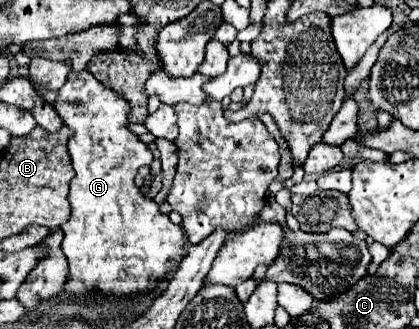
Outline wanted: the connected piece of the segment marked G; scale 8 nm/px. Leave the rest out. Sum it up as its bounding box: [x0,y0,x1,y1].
[57,71,185,299]

